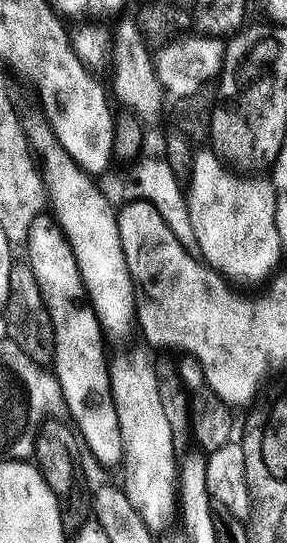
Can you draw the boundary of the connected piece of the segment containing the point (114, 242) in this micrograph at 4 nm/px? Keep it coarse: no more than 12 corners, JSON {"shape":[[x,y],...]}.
{"shape":[[38,103],[20,104],[48,206],[90,300],[137,325],[117,209],[61,147]]}

